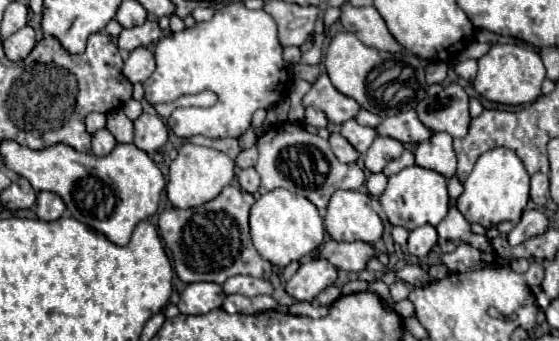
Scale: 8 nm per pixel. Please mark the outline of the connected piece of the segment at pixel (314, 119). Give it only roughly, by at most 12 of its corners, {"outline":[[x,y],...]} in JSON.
{"outline":[[306,108],[306,124],[326,128],[326,114],[318,108]]}

